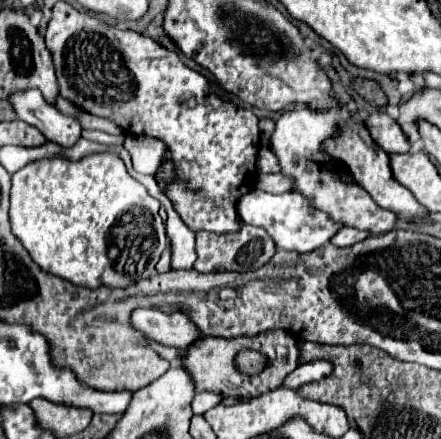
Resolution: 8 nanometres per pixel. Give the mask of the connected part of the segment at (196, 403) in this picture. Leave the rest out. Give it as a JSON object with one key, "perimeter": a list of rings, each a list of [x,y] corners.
{"perimeter":[[[199,392],[193,400],[193,412],[195,414],[205,414],[209,408],[217,406],[219,402],[223,402],[223,396],[221,394],[215,394],[215,392]]]}

